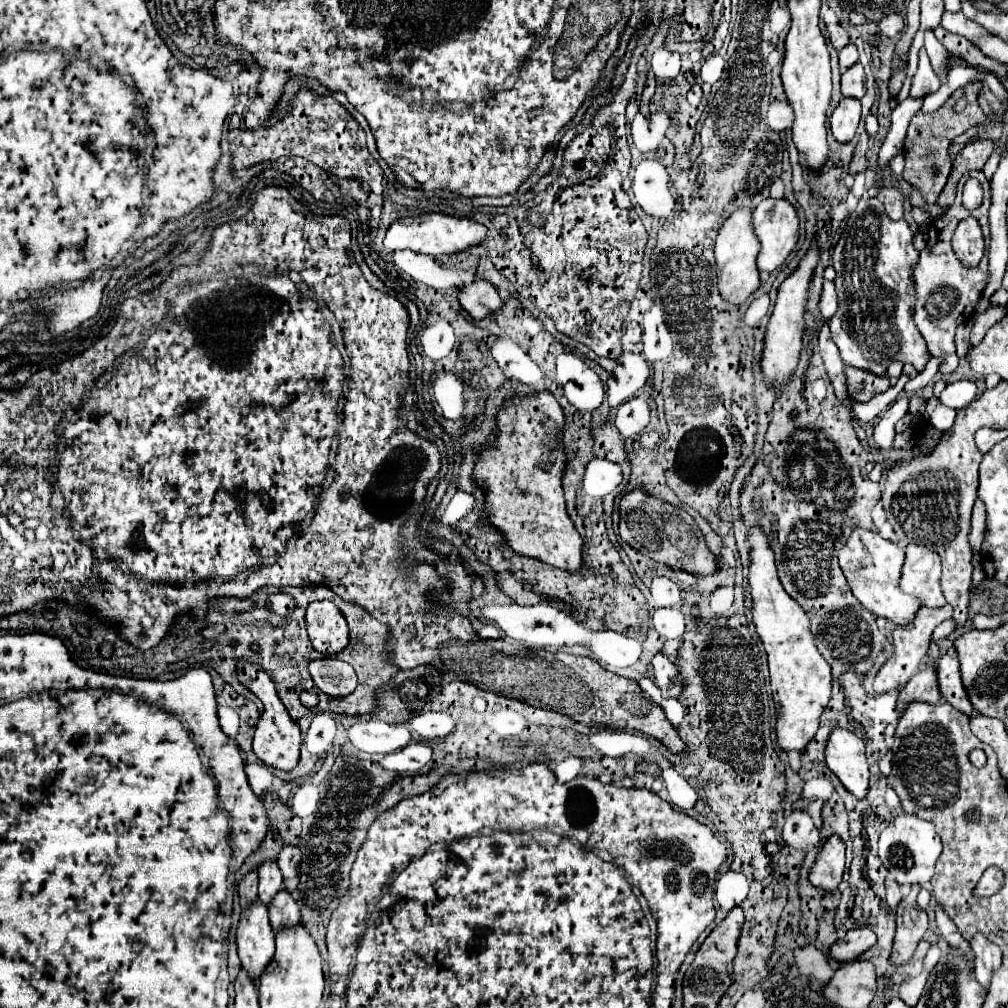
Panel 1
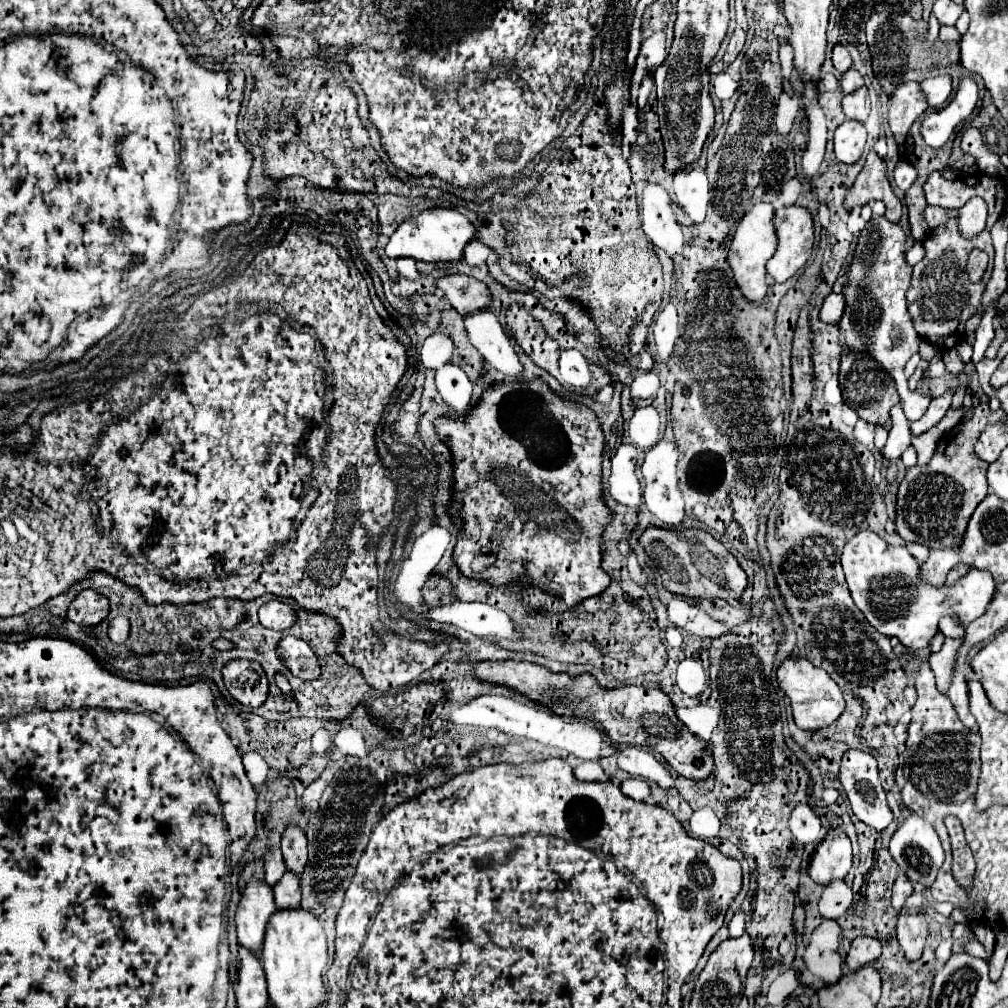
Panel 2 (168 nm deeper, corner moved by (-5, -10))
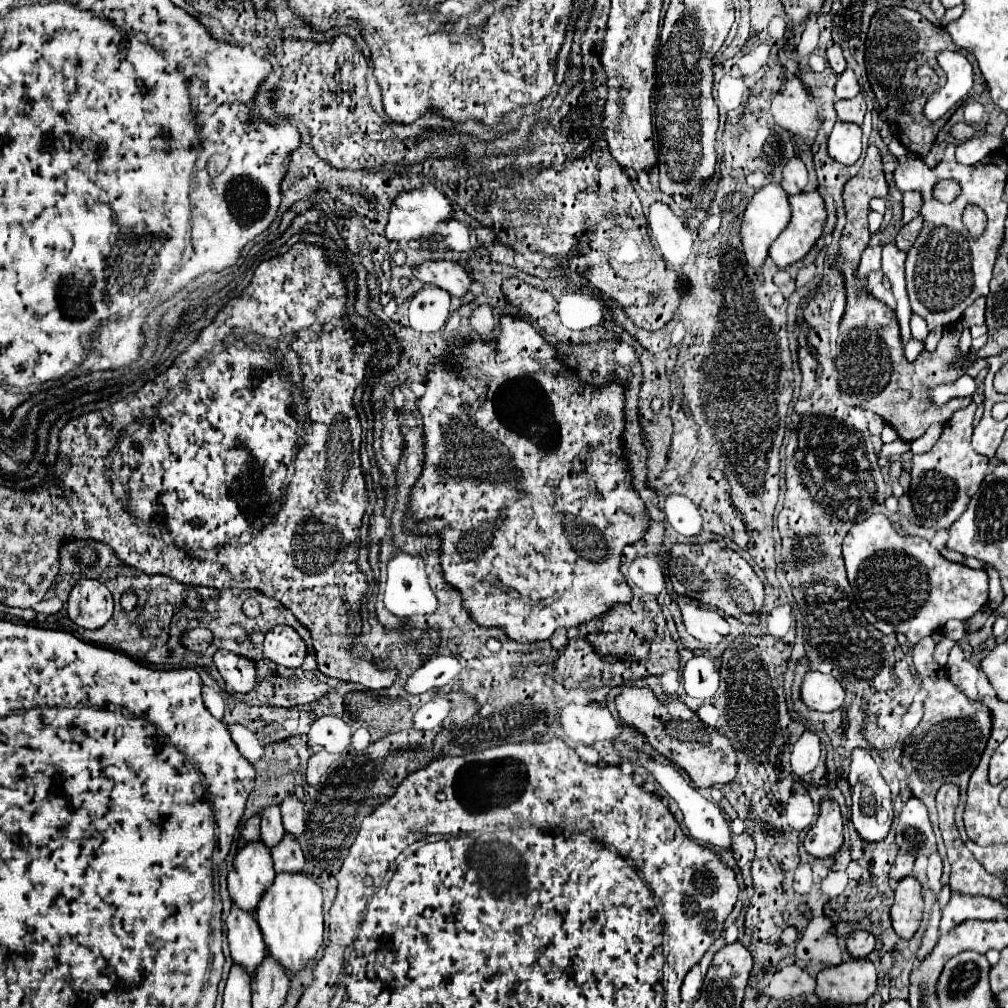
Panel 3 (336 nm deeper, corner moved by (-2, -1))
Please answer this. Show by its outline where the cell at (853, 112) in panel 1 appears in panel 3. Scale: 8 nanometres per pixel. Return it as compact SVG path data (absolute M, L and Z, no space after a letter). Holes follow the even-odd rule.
M837 121L829 135L829 155L845 165L853 165L861 155L861 127Z

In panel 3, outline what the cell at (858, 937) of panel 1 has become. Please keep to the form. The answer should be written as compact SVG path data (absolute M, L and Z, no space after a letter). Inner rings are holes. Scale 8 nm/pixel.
M853 931L847 937L847 951L851 957L867 957L875 949L875 937L869 931Z

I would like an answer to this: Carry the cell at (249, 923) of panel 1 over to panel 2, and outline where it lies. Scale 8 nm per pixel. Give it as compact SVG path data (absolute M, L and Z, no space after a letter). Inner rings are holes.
M252 878L242 890L242 896L236 908L238 942L248 950L254 950L256 954L260 954L266 920L270 920L270 914L274 914L274 910L276 910L276 904L274 904L272 888L266 884L266 880Z

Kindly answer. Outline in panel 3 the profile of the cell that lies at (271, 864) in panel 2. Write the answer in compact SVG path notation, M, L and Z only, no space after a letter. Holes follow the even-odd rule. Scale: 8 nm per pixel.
M273 805L265 809L265 813L261 815L261 843L267 849L273 849L275 845L279 845L279 841L283 841L283 837L285 837L285 829L281 823L279 807Z

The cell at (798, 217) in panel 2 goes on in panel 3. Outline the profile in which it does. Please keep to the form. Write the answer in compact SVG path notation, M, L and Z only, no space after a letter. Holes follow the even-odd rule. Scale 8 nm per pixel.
M817 191L791 195L789 205L791 221L769 249L769 257L781 269L801 261L821 237L825 225L825 205Z

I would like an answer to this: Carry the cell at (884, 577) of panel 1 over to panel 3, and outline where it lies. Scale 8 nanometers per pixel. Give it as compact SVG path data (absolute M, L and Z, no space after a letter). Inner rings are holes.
M871 515L863 523L855 523L847 537L843 539L843 559L847 567L849 585L857 599L859 609L865 619L883 633L903 633L909 643L915 645L919 639L931 635L931 631L943 629L947 619L969 619L977 613L989 595L989 577L983 569L971 569L967 565L951 563L939 555L937 549L929 545L923 537L903 537L899 535L885 515Z

